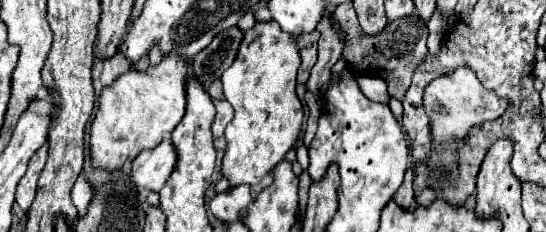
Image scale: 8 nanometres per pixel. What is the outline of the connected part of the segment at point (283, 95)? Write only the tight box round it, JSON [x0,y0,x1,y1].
[221,20,303,198]

